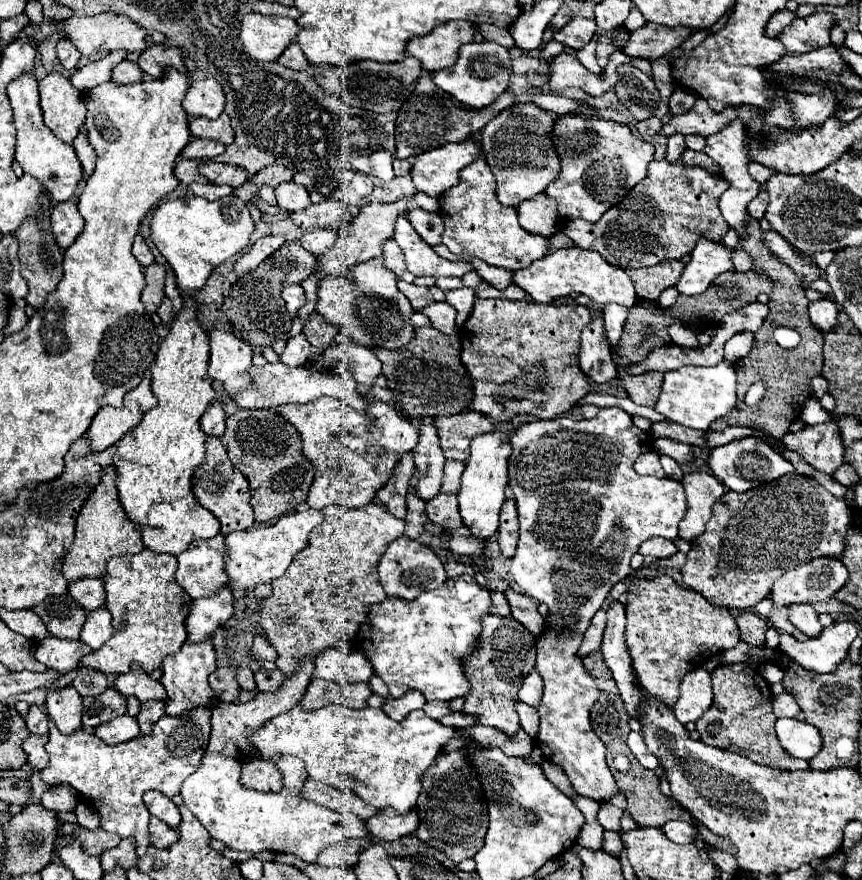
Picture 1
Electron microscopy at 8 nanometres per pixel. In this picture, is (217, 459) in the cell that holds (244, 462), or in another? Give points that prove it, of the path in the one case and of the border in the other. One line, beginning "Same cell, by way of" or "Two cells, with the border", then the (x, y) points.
Two cells, with the border (220, 437), (221, 442), (226, 446), (227, 456), (235, 465), (235, 468), (249, 481), (249, 490), (251, 491), (250, 503), (253, 507), (255, 522)

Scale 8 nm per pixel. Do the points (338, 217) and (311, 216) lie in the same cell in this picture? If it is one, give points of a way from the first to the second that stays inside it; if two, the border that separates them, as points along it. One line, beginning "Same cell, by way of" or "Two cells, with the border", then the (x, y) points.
Same cell, by way of (325, 207)

